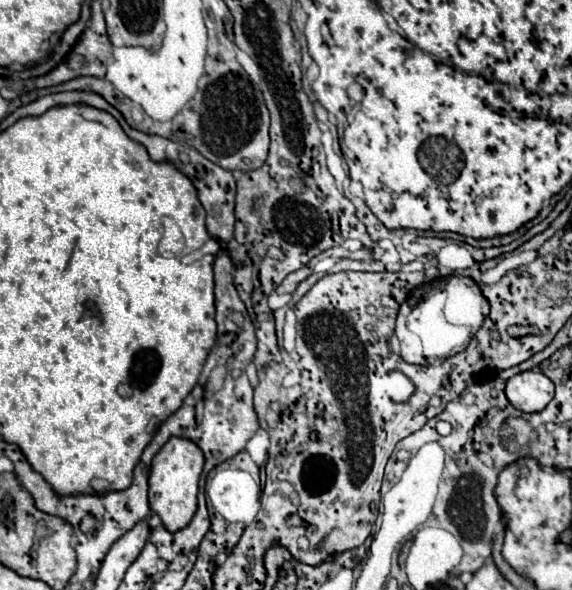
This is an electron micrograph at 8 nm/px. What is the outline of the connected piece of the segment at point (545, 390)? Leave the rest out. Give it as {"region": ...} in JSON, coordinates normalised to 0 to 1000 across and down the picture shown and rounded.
{"region":[[[920,627],[885,647],[885,675],[909,698],[944,698],[969,671],[969,651],[948,631]]]}

